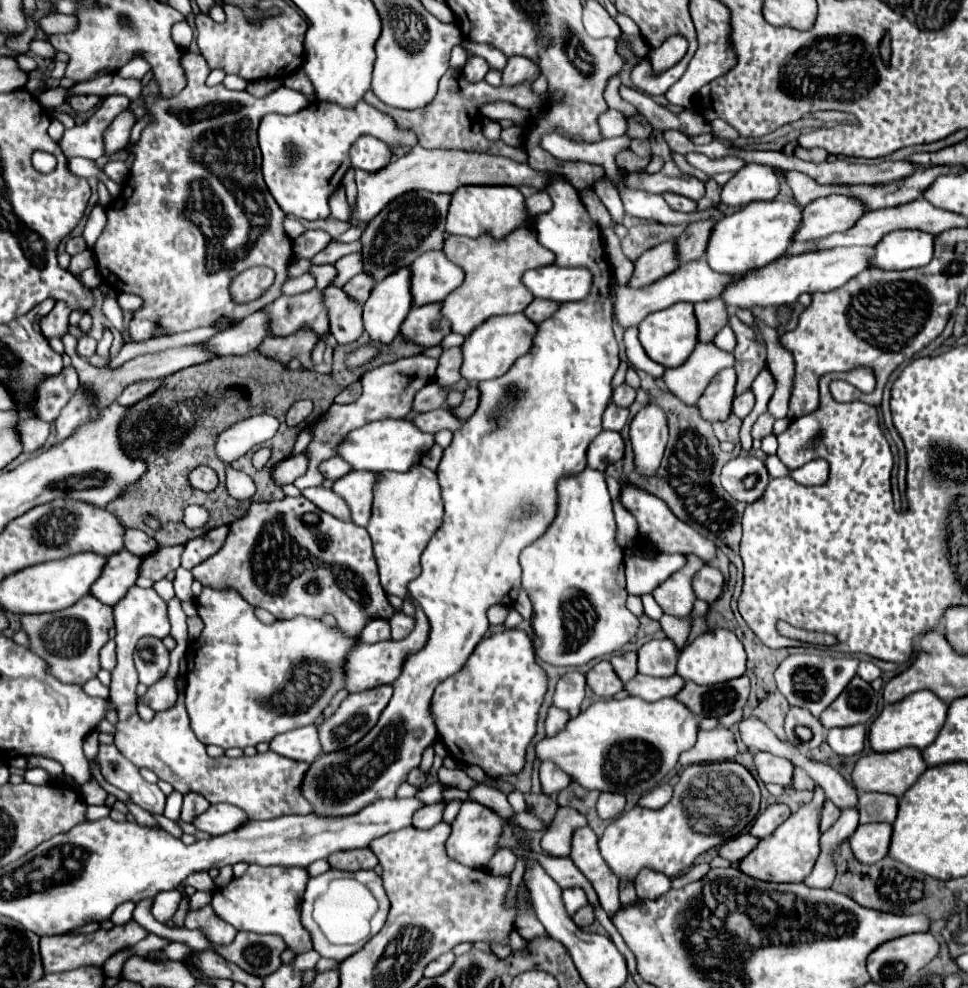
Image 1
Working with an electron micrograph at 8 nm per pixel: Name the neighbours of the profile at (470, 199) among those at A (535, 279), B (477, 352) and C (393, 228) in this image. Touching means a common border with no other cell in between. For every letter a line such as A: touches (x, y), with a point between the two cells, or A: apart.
A: apart
B: apart
C: touches (447, 212)

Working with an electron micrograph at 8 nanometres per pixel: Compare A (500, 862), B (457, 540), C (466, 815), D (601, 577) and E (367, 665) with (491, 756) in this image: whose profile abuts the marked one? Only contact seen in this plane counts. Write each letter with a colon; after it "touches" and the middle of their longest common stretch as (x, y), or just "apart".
A: apart
B: touches (443, 681)
C: apart
D: touches (534, 649)
E: apart

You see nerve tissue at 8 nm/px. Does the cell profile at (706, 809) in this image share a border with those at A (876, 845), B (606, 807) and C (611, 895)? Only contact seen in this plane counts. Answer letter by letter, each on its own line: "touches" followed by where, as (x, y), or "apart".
A: apart
B: touches (616, 817)
C: touches (605, 861)

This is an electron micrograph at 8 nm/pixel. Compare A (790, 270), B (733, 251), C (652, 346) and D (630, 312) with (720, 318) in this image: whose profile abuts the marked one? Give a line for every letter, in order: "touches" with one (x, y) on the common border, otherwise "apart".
A: touches (725, 304)
B: apart
C: touches (696, 322)
D: touches (706, 299)

